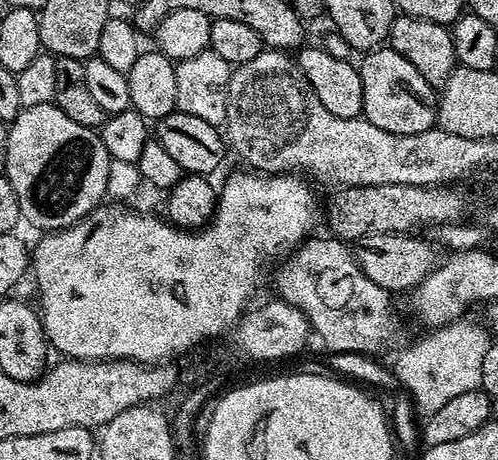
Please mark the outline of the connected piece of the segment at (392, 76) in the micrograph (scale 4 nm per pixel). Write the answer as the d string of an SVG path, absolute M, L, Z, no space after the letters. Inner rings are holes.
M390 45L376 47L362 56L363 63L358 64L361 77L361 93L363 94L362 118L368 119L377 129L385 129L385 133L425 133L432 130L437 123L437 91L421 73L401 53L397 53Z

